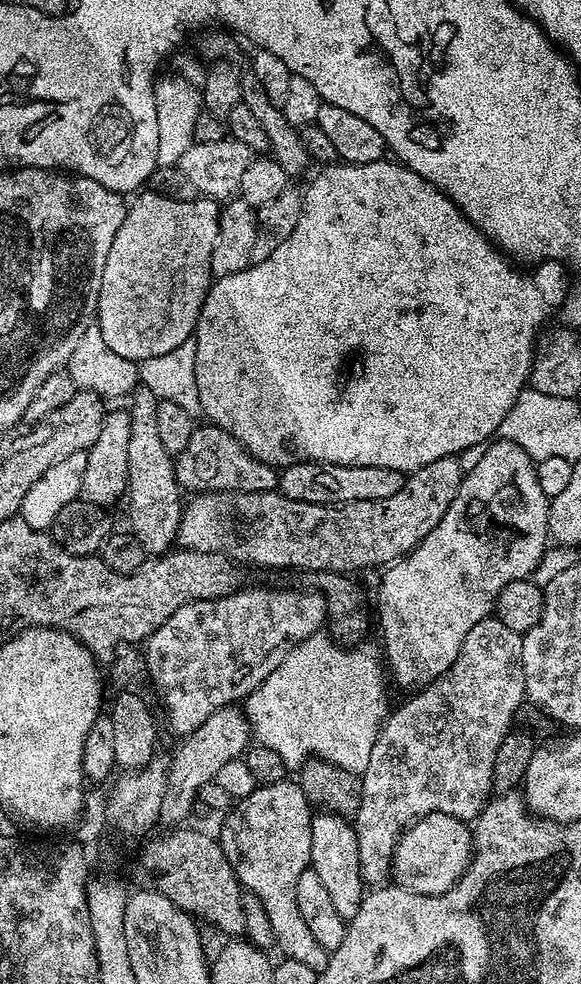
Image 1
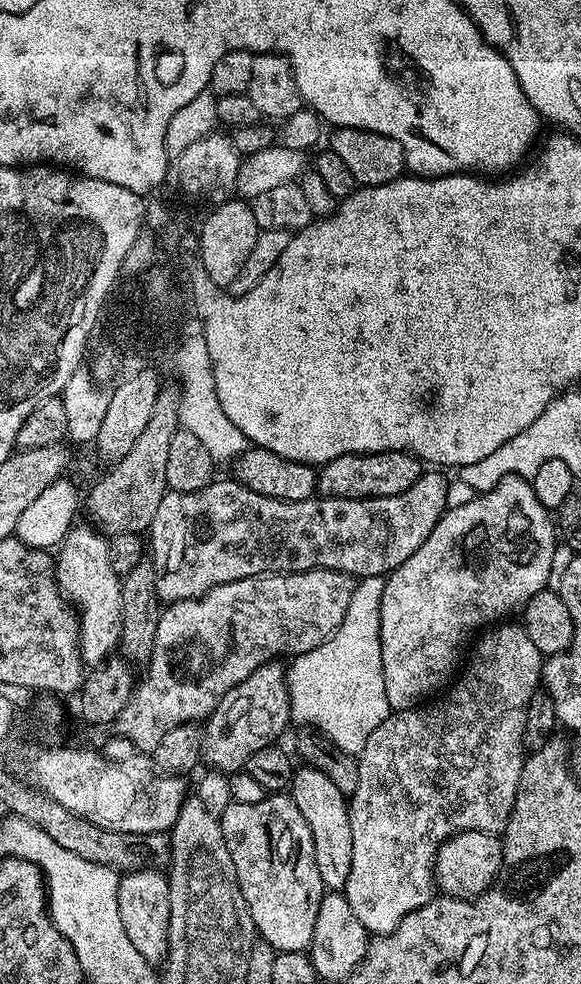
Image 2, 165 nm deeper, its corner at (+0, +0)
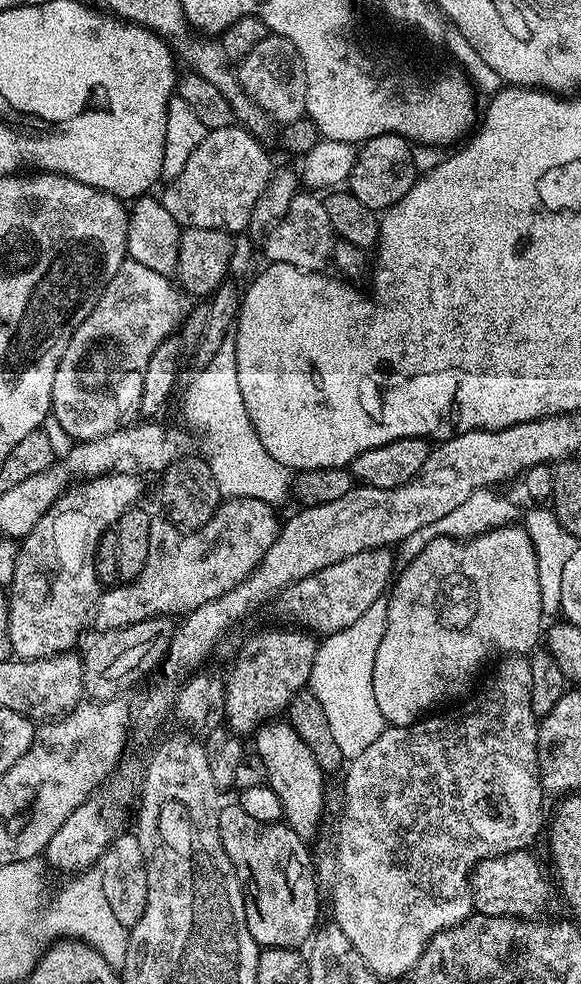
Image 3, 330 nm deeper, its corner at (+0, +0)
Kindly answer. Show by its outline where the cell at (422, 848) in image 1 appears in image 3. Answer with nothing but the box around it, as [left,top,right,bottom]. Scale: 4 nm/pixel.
[472,851,554,918]

